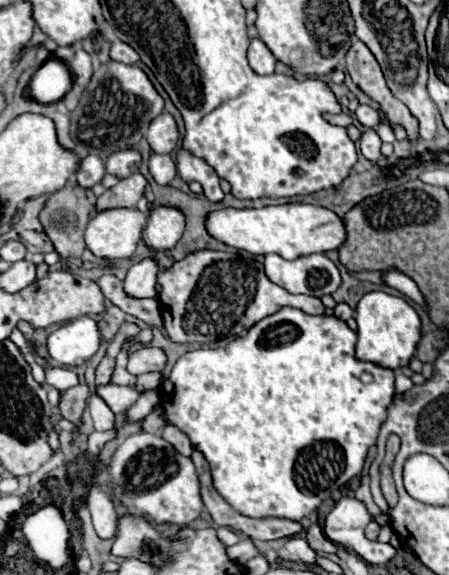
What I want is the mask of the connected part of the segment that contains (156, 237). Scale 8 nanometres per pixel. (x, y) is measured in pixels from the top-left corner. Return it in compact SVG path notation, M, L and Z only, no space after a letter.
M148 204L148 220L142 228L142 242L150 250L170 250L182 238L184 224L180 208Z

